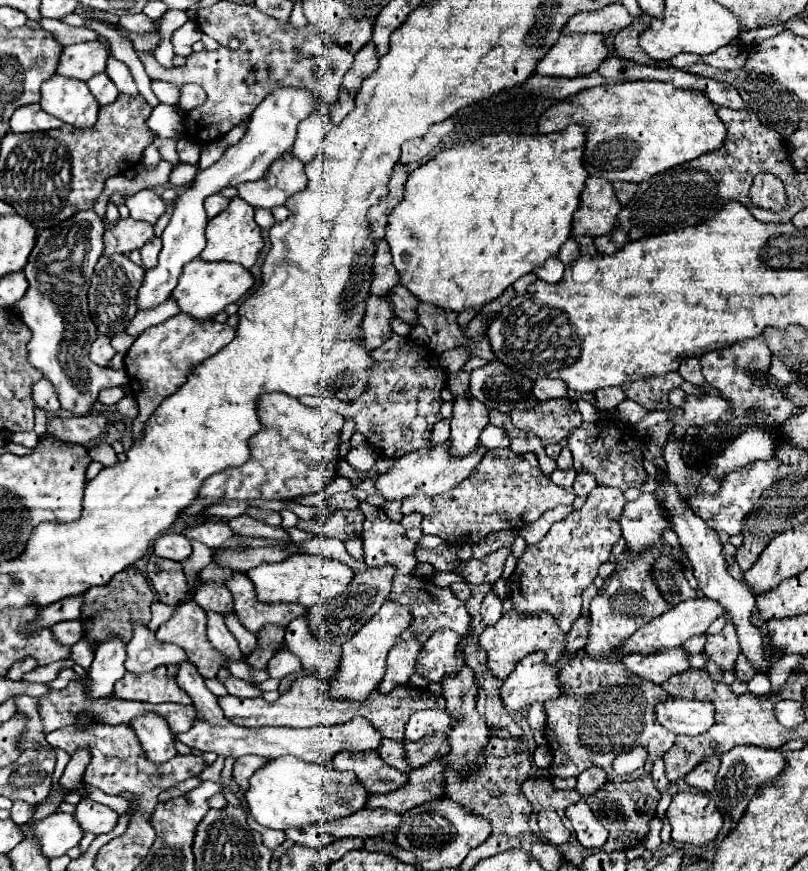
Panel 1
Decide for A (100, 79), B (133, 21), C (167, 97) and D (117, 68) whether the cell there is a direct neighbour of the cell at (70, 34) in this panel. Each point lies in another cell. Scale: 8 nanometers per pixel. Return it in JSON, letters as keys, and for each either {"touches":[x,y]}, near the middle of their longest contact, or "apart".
{"A":"apart","B":"apart","C":"apart","D":"apart"}

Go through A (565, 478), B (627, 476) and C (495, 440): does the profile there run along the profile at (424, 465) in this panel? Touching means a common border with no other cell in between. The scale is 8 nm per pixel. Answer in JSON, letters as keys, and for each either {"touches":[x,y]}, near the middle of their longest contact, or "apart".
{"A":"apart","B":"apart","C":{"touches":[483,446]}}

